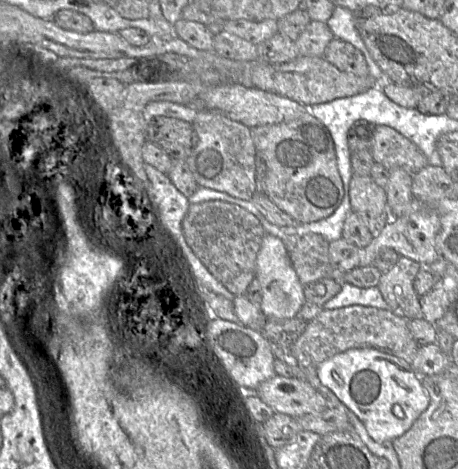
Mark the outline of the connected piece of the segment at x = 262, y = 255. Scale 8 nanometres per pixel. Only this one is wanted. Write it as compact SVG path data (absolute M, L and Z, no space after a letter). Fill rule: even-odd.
M265 234L256 260L256 278L262 288L259 307L266 318L289 319L298 315L306 299L283 241Z

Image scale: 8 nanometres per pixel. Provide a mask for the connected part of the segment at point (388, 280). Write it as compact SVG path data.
M400 256L387 273L381 274L377 285L389 310L407 320L422 318L420 297L413 288L419 270L419 263Z

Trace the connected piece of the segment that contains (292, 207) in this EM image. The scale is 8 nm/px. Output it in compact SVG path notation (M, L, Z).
M308 110L284 123L251 128L258 154L266 164L264 193L296 223L320 221L340 206L343 181L337 165L334 141L329 129Z

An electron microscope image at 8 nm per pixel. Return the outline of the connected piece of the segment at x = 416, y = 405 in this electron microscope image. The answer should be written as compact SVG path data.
M373 348L338 353L316 367L321 383L364 424L377 443L393 441L407 432L428 408L430 397L411 364Z

